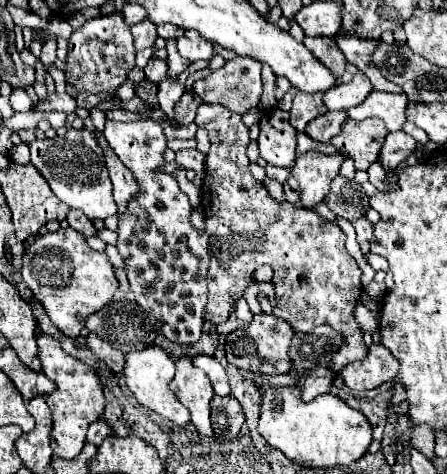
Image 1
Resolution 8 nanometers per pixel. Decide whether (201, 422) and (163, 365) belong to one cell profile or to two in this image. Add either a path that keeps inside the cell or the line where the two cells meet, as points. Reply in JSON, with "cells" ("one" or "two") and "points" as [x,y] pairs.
{"cells":"two","points":[[174,362],[175,375],[169,384],[169,388],[181,401],[181,404],[189,409],[190,423]]}

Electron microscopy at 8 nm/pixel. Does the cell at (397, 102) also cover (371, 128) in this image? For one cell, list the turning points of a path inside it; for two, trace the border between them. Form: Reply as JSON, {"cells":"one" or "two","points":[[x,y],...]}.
{"cells":"two","points":[[348,118],[351,118],[351,120],[356,121],[363,121],[367,118],[374,117],[380,118],[386,124],[388,133]]}

